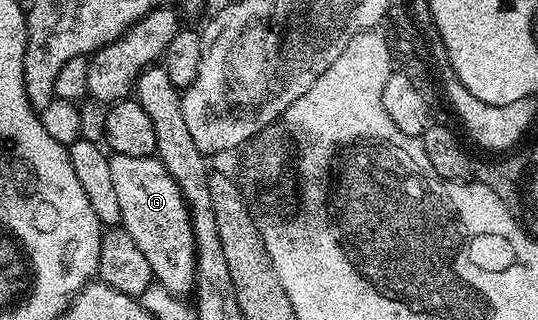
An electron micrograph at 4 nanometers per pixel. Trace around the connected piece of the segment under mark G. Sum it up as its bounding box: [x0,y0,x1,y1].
[109,154,195,296]

